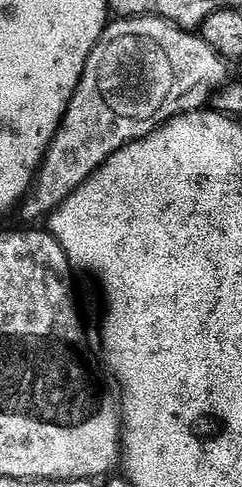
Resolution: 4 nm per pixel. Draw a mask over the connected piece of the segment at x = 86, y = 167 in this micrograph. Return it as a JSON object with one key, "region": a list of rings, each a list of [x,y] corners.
{"region":[[[136,16],[119,18],[108,23],[97,46],[93,46],[85,62],[81,82],[65,110],[57,134],[51,140],[49,150],[43,159],[43,167],[35,177],[33,185],[35,200],[28,199],[22,205],[21,213],[23,212],[27,222],[39,222],[35,220],[41,219],[43,215],[44,219],[54,212],[58,204],[91,177],[114,152],[134,140],[145,138],[149,133],[158,130],[162,124],[166,124],[176,115],[178,108],[175,107],[182,100],[189,99],[191,92],[197,91],[198,88],[210,89],[218,85],[224,79],[223,67],[224,61],[215,56],[202,35],[178,28],[168,20],[161,20],[157,16]]]}

